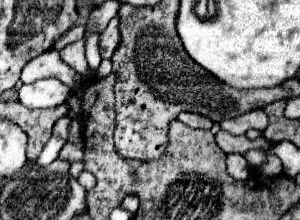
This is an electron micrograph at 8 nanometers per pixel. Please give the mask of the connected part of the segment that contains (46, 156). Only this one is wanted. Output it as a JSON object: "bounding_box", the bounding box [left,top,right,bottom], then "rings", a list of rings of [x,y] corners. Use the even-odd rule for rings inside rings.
{"bounding_box":[36,135,66,165],"rings":[[[52,135],[52,137],[50,137],[50,141],[44,145],[44,149],[42,149],[40,157],[36,159],[36,165],[48,165],[48,163],[52,163],[52,161],[58,157],[60,149],[64,147],[64,143],[66,143],[64,139],[60,139],[60,137]]]}

